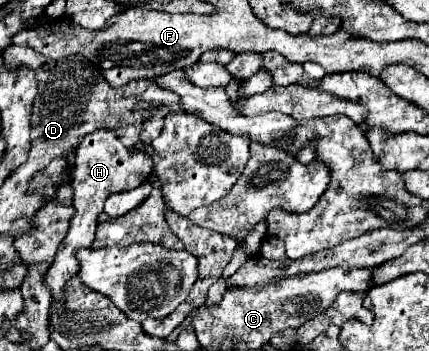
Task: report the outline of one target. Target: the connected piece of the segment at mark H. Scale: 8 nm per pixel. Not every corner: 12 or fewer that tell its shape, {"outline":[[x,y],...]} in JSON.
{"outline":[[111,129],[81,141],[71,171],[75,215],[45,277],[53,297],[77,275],[111,193],[149,179],[153,159]]}

